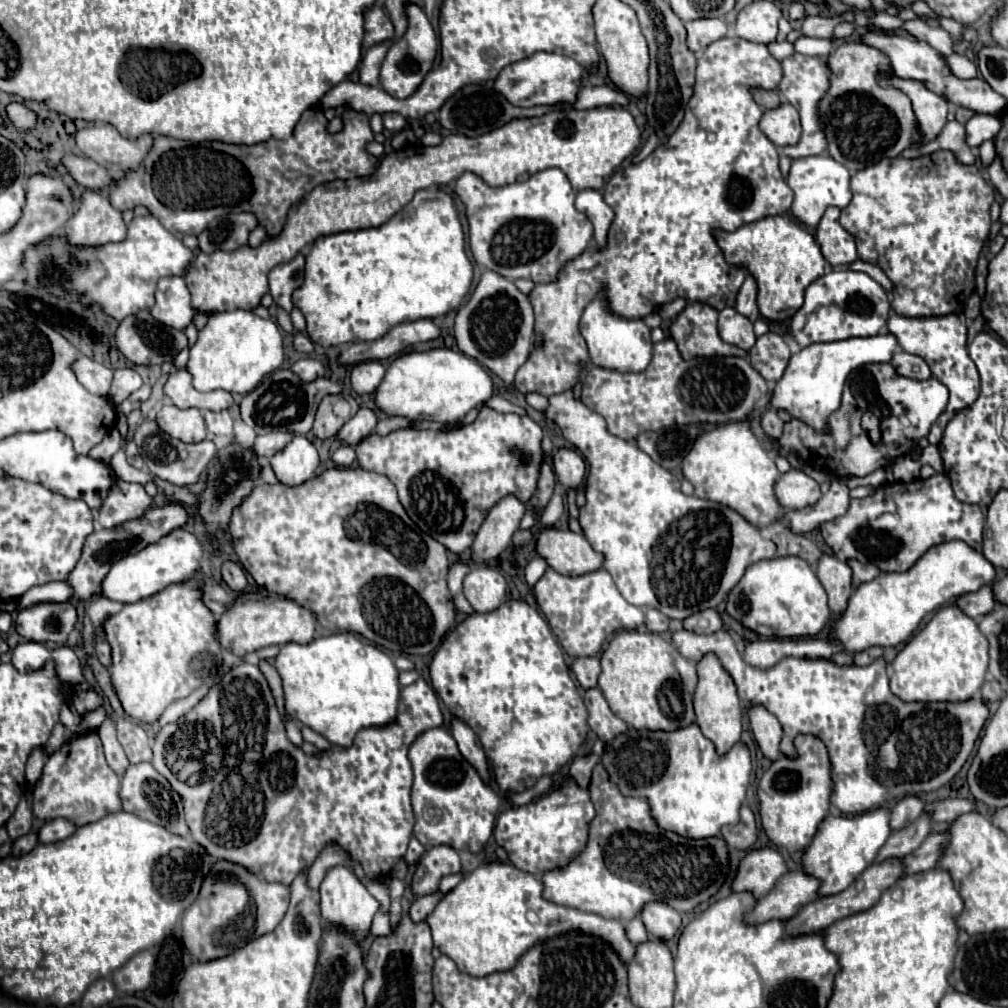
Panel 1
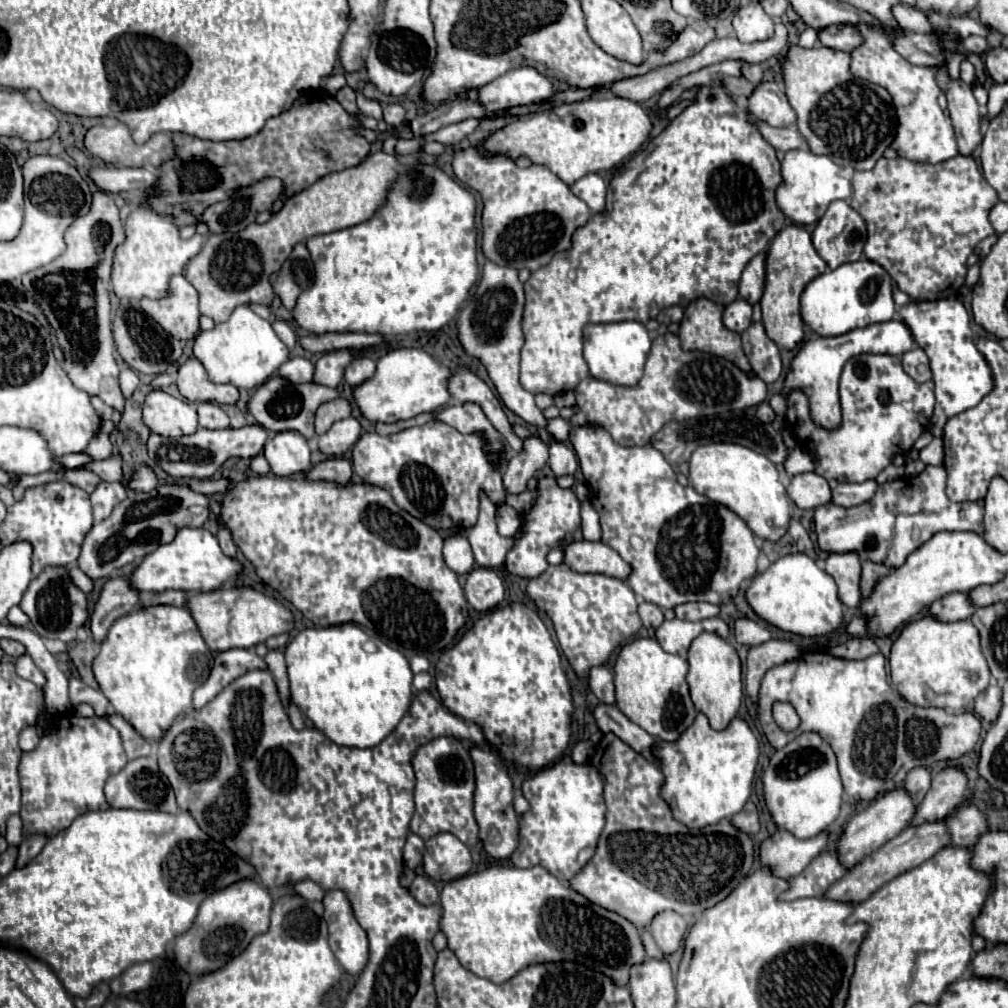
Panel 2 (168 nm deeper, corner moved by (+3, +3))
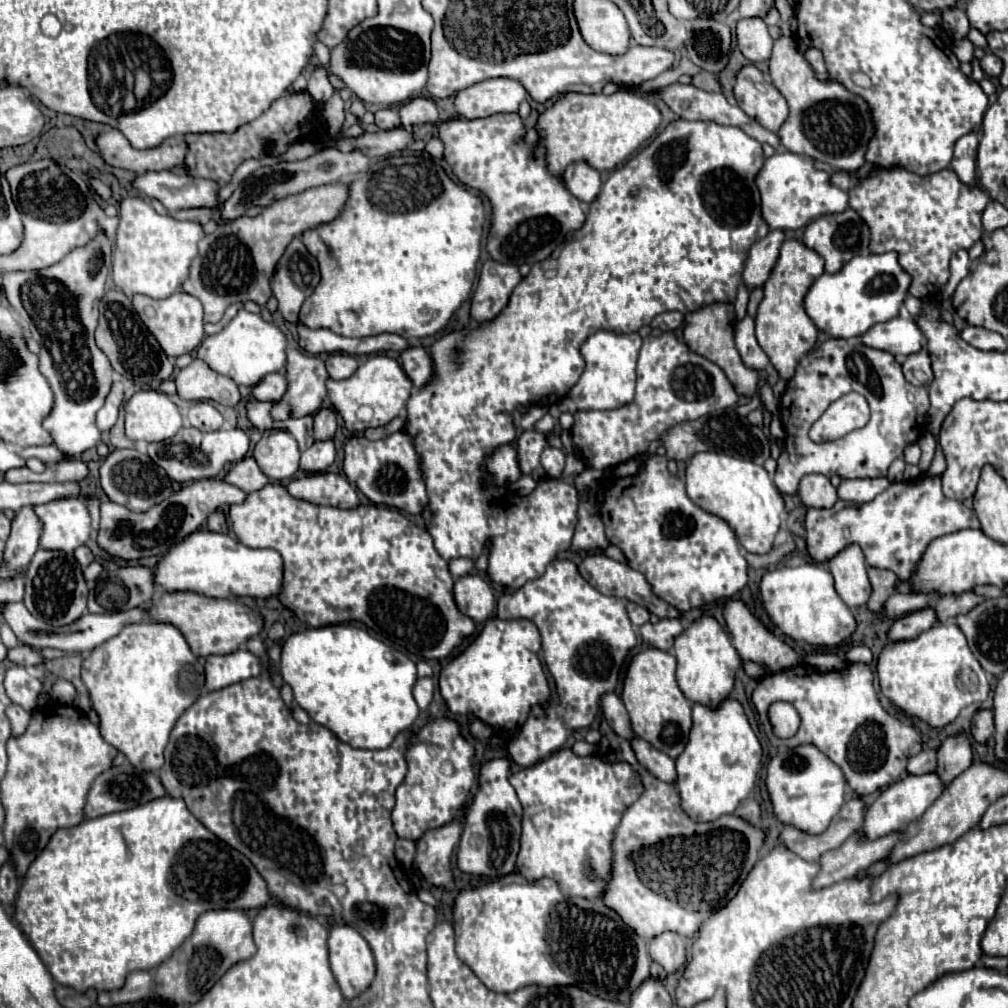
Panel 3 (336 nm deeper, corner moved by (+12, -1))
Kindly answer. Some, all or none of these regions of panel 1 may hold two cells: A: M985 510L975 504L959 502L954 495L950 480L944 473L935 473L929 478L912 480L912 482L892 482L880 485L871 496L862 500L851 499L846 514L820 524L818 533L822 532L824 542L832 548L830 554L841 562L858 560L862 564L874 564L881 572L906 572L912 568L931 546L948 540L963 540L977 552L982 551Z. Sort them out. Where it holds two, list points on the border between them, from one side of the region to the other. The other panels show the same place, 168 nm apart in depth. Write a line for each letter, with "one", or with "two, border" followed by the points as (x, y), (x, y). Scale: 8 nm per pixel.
A: one

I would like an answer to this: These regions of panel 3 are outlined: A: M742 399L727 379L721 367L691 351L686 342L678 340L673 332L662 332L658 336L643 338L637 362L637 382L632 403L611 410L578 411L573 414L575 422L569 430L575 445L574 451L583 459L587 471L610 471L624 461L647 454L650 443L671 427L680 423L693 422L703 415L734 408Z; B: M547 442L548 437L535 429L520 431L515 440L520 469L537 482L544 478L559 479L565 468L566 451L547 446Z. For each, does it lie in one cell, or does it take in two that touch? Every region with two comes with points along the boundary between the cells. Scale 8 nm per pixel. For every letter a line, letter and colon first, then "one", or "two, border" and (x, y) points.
A: one
B: two, border (546, 445), (540, 454), (540, 464), (547, 477)

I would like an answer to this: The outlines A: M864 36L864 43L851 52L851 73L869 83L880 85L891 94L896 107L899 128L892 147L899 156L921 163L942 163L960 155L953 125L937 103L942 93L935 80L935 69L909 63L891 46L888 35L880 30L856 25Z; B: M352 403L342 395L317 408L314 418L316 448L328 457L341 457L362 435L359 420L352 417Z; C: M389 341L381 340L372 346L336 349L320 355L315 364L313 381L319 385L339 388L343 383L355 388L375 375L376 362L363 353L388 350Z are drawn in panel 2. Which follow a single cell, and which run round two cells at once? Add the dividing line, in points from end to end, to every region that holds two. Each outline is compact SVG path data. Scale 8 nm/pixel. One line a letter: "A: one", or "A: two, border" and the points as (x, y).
A: one
B: two, border (350, 416), (340, 418), (316, 437)
C: two, border (362, 354), (357, 355), (344, 369), (343, 382)

